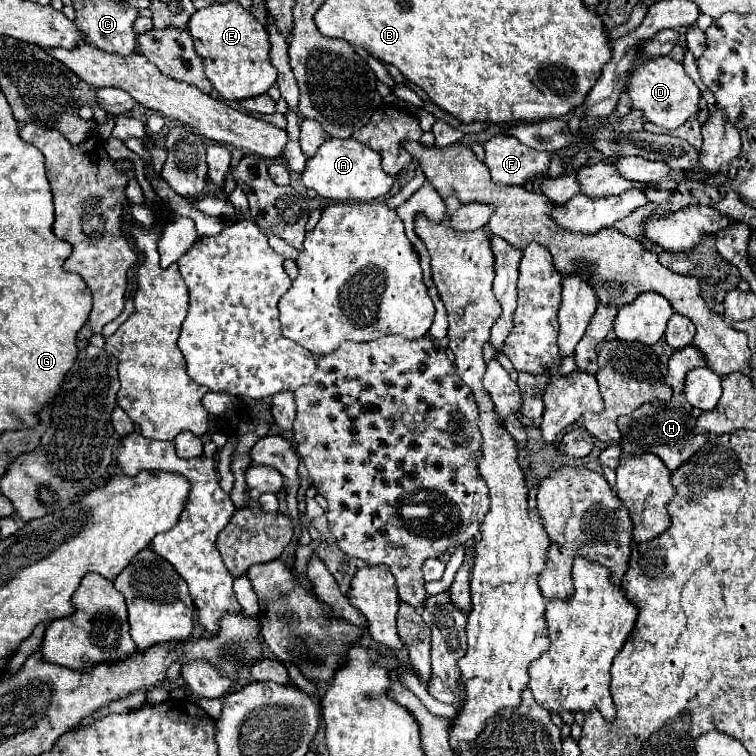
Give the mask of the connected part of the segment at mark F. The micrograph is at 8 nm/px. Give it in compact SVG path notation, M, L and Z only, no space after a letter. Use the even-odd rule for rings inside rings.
M496 135L490 141L484 143L486 149L486 167L490 169L492 181L500 185L524 185L526 181L534 179L540 173L548 171L550 165L550 153L536 151L526 145L522 145L516 137L510 135Z

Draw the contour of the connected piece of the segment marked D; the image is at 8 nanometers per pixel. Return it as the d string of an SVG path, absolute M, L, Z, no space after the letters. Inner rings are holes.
M670 57L650 59L642 63L642 69L634 69L628 81L628 95L632 99L632 107L644 111L644 117L650 123L656 123L664 129L678 129L692 115L700 113L700 89L696 83L684 73L682 63L676 63Z

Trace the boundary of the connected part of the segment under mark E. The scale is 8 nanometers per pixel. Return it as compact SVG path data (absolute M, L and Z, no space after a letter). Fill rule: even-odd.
M214 3L198 9L188 23L194 37L194 49L202 57L204 73L222 99L246 99L266 93L276 81L276 69L270 63L268 33L240 3Z

